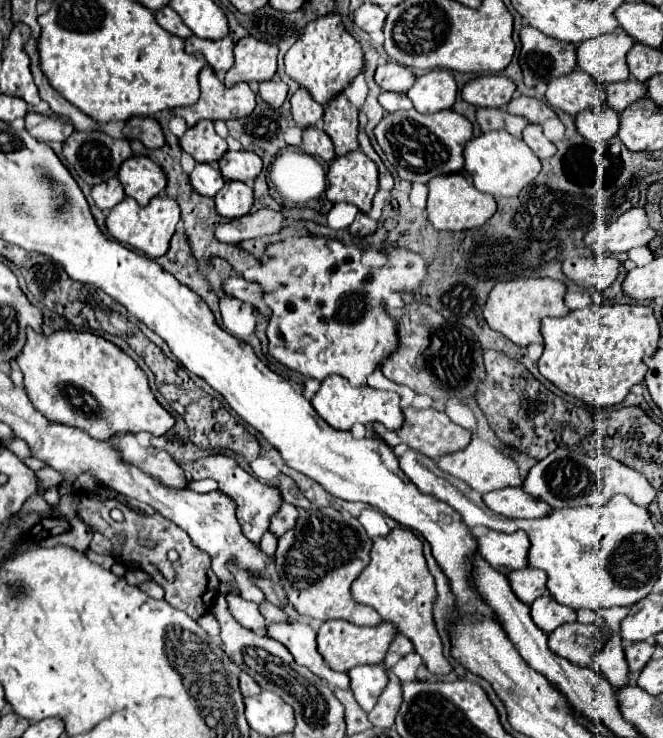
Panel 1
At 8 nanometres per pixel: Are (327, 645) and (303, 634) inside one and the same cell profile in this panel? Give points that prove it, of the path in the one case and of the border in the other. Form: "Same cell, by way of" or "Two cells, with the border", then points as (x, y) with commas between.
Two cells, with the border (317, 632), (318, 652), (320, 652), (320, 654), (324, 657), (326, 664), (328, 664), (328, 666), (331, 666), (334, 670), (348, 673)

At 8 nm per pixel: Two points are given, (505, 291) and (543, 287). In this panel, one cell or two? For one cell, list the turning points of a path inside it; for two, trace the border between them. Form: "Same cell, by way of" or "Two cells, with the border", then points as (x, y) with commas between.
Same cell, by way of (506, 289)

